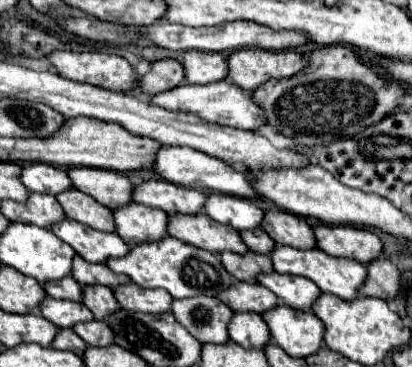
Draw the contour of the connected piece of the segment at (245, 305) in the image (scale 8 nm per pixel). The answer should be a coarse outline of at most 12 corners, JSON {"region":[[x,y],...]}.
{"region":[[229,285],[217,299],[241,313],[263,313],[279,299],[263,285]]}

